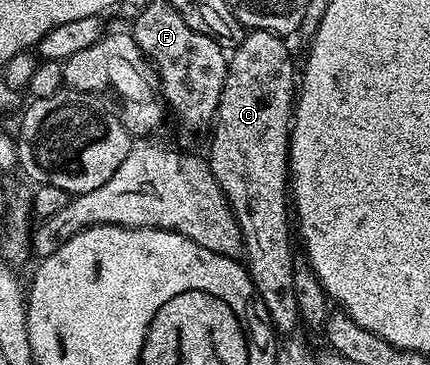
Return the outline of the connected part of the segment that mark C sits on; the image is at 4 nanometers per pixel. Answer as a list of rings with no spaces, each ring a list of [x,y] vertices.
[[[251,30],[244,35],[242,42],[234,45],[229,56],[219,108],[213,121],[215,137],[211,140],[209,163],[213,178],[217,178],[239,223],[243,235],[243,252],[247,256],[245,267],[269,314],[271,326],[276,333],[291,334],[301,324],[297,294],[293,290],[295,252],[291,248],[293,228],[289,223],[289,137],[293,105],[297,99],[297,64],[291,61],[291,52],[283,40],[286,39],[282,35],[273,32]]]

